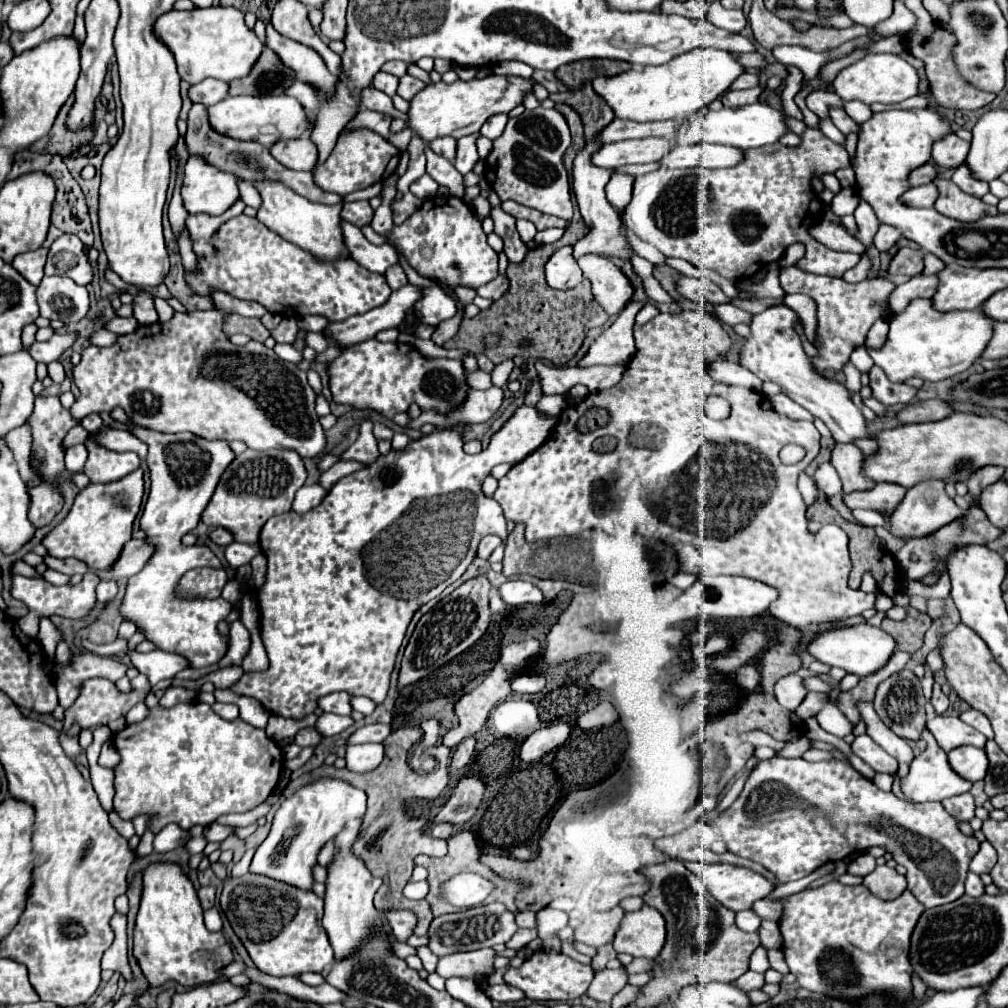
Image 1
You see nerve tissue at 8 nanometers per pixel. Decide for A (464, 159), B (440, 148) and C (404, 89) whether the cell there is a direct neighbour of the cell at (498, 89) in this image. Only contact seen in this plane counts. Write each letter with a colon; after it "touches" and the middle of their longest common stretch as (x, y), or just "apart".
A: touches (468, 134)
B: touches (443, 136)
C: touches (418, 92)

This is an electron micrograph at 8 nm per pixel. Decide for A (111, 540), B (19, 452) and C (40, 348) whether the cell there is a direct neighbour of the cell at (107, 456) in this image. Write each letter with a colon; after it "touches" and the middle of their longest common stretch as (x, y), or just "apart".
A: touches (116, 480)
B: apart
C: apart

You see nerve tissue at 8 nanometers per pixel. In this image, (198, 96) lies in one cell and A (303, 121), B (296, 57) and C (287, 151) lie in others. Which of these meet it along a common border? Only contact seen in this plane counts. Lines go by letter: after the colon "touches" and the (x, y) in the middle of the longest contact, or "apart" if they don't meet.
A: touches (218, 101)
B: apart
C: apart

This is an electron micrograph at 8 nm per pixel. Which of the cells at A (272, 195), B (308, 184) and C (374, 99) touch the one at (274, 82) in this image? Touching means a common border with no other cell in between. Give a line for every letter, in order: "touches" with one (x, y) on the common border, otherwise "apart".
A: apart
B: apart
C: apart

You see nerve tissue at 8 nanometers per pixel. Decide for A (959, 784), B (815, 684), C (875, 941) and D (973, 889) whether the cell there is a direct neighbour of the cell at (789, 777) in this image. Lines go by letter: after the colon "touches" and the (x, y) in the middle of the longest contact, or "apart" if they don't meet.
A: touches (926, 802)
B: apart
C: touches (916, 898)
D: touches (964, 882)

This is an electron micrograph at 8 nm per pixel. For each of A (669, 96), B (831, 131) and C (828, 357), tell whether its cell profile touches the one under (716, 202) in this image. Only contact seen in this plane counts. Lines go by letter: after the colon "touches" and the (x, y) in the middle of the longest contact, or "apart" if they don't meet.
A: apart
B: touches (830, 138)
C: touches (818, 273)

